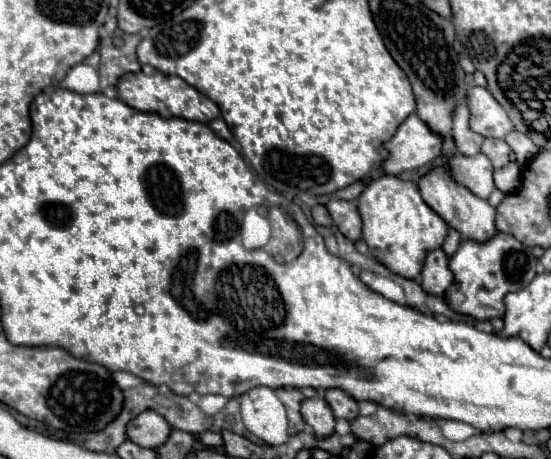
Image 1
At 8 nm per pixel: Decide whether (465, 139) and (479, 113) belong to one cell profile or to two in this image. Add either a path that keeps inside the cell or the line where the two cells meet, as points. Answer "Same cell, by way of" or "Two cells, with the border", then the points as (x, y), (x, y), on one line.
Two cells, with the border (466, 98), (467, 106), (470, 112), (468, 125), (470, 126), (470, 129), (474, 131), (474, 133), (479, 133), (482, 137), (485, 138)

